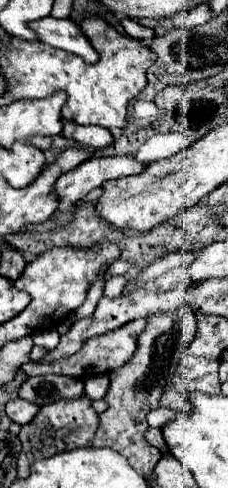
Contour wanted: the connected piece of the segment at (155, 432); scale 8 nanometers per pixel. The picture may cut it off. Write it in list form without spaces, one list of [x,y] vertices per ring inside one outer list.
[[[149,427],[148,431],[146,431],[145,433],[145,437],[148,443],[154,445],[155,447],[158,447],[163,455],[168,453],[167,444],[164,441],[162,432],[159,428]]]

